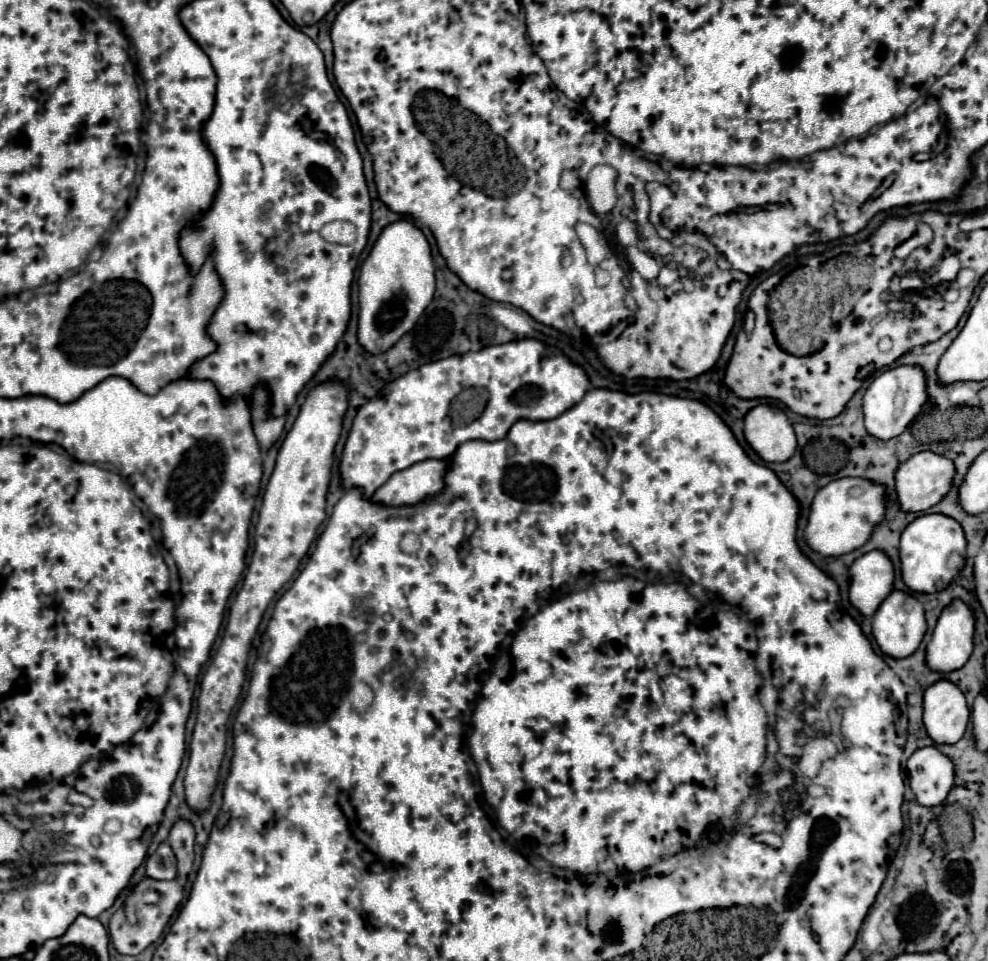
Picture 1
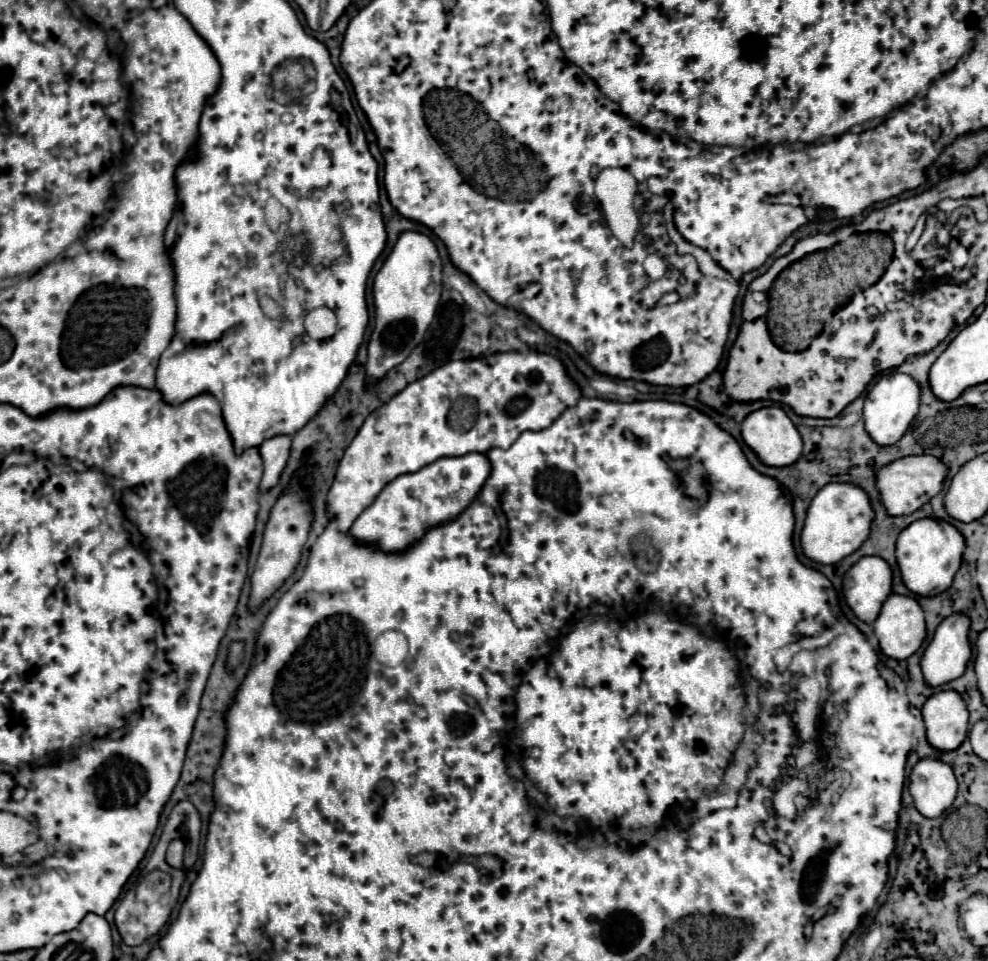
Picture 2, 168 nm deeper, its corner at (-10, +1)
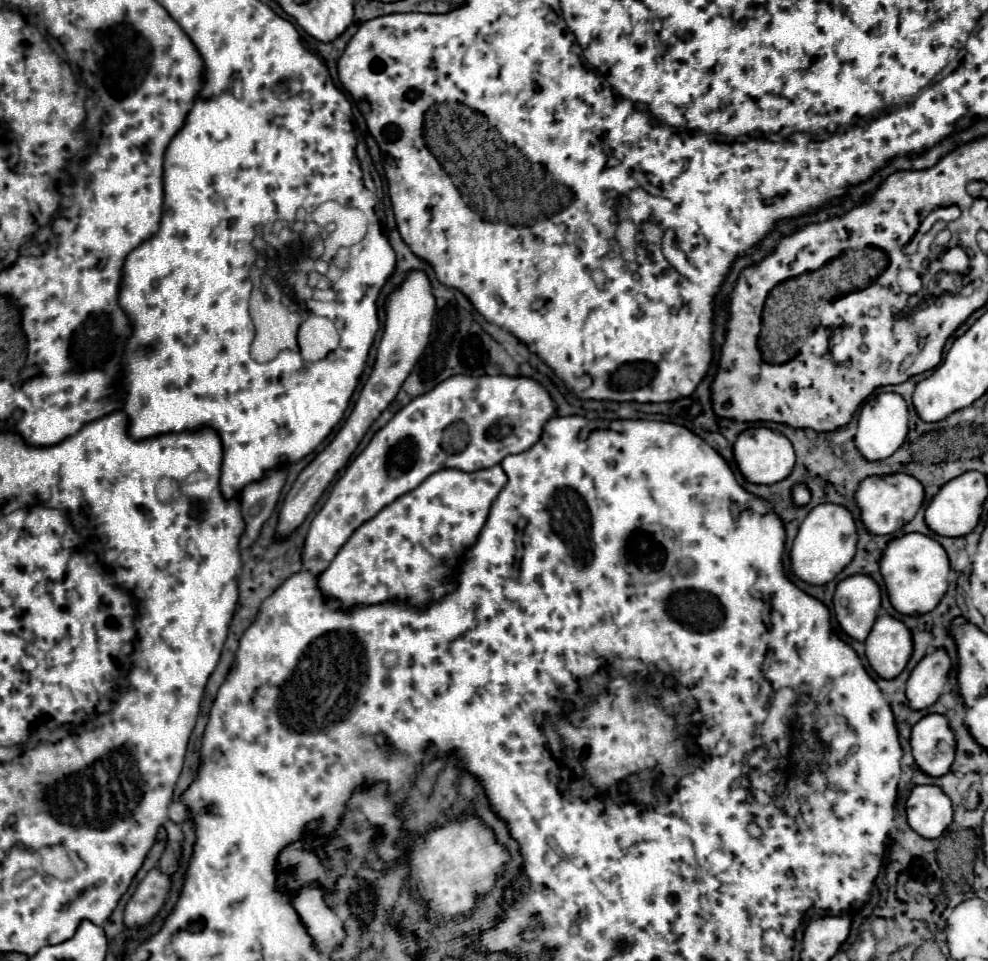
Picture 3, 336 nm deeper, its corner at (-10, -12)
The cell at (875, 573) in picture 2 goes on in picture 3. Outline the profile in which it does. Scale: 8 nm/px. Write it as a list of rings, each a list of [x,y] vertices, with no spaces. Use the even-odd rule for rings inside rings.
[[[856,574],[838,582],[834,592],[834,614],[840,628],[850,638],[864,642],[874,626],[878,608],[880,588],[870,576]]]

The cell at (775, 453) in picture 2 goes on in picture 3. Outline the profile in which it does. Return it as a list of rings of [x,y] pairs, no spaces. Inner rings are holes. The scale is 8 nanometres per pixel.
[[[748,428],[734,442],[734,460],[744,478],[752,484],[776,484],[794,468],[794,448],[790,440],[768,428]]]

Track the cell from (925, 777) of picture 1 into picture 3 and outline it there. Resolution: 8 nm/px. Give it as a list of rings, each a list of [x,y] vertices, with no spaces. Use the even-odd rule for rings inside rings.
[[[916,786],[906,810],[910,828],[922,838],[938,838],[952,822],[952,802],[938,786]]]

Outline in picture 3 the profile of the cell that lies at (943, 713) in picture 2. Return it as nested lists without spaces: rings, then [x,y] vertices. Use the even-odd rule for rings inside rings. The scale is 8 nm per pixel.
[[[928,714],[912,728],[912,756],[928,776],[942,776],[954,762],[954,732],[942,714]]]

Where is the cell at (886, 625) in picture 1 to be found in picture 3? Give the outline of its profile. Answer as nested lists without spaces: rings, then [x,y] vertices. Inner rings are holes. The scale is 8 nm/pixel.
[[[888,614],[874,622],[864,644],[870,668],[886,680],[896,678],[906,668],[912,654],[910,630]]]

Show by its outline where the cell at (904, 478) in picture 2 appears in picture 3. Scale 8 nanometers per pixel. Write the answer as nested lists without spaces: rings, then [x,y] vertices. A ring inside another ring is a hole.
[[[888,474],[888,476],[868,476],[860,482],[854,502],[860,510],[860,520],[868,534],[892,534],[900,530],[906,522],[914,518],[924,502],[922,484],[910,474]]]

